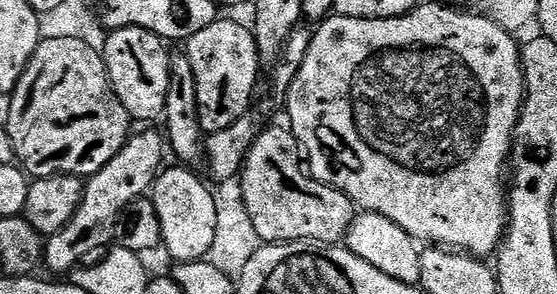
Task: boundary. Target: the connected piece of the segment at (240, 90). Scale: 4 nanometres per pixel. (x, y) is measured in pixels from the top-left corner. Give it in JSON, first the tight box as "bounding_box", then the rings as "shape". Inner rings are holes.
{"bounding_box":[185,18,261,132],"shape":[[[218,18],[209,29],[186,40],[185,53],[193,65],[193,77],[197,77],[197,105],[204,132],[229,129],[233,121],[252,110],[251,98],[261,72],[254,30]]]}

